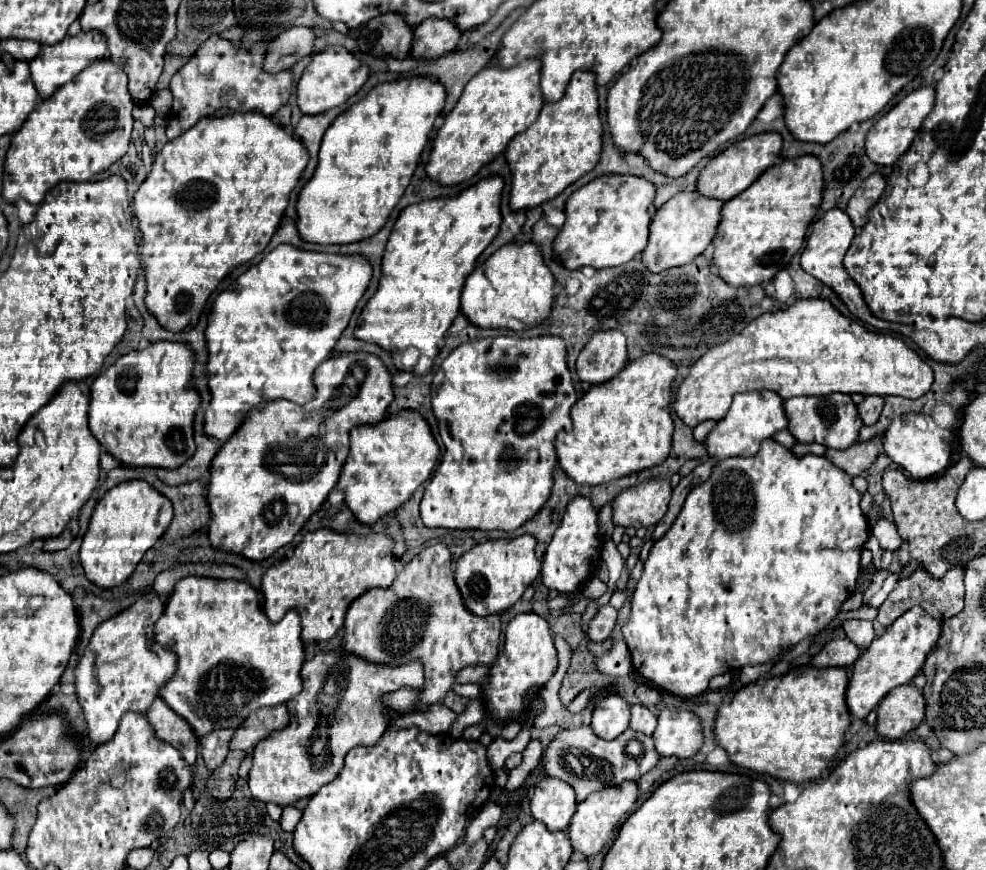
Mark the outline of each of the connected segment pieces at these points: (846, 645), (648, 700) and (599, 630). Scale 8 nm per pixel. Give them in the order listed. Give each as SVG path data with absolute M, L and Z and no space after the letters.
M836 638L836 640L830 640L810 660L810 664L816 666L816 668L832 668L832 666L846 668L846 666L852 666L858 660L858 654L860 652L862 650L856 644L852 644L848 638Z
M640 684L640 686L636 688L636 696L638 696L638 700L640 700L644 706L652 706L652 704L658 704L658 702L660 702L660 694L658 694L654 688L646 686L646 684Z
M604 604L598 614L592 618L590 622L590 628L588 628L588 636L594 640L594 642L606 642L610 638L610 632L614 630L614 624L616 624L616 608L612 608L610 604Z

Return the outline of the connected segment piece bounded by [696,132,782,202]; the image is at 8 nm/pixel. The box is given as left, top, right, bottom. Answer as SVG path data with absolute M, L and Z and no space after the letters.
M766 132L766 134L758 134L758 136L750 136L744 138L732 146L728 146L724 152L720 152L718 156L714 156L698 174L698 186L696 192L700 196L706 198L716 198L716 200L730 200L734 196L738 196L740 192L744 192L766 168L770 168L772 164L776 164L780 160L780 150L782 150L782 138L780 134L774 132Z

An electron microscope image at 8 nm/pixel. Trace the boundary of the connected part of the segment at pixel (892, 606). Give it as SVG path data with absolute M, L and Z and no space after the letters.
M918 568L912 576L900 580L894 586L894 590L888 594L888 598L884 600L884 604L878 608L876 620L882 626L890 626L898 616L902 616L912 606L920 606L926 614L930 614L932 618L936 618L940 622L956 616L964 608L964 570L962 568L950 568L944 574L944 578L936 580L928 572L924 572L922 568Z

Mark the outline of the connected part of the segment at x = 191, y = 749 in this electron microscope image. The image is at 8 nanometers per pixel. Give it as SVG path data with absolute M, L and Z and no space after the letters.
M162 698L154 700L154 706L150 706L150 710L146 712L146 718L154 730L154 736L166 744L172 744L192 766L196 760L198 746L198 738L192 732L192 728L186 722L182 722L182 718L174 714Z

